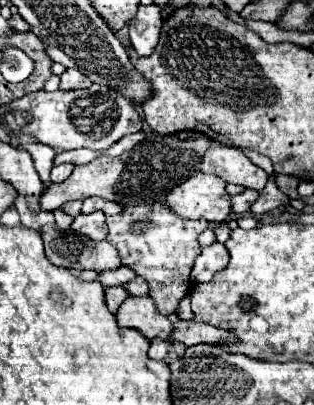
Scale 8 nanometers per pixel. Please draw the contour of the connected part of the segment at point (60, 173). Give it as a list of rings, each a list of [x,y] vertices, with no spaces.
[[[73,164],[53,166],[53,170],[51,170],[51,182],[63,182],[63,180],[69,178],[71,172],[73,172]]]

